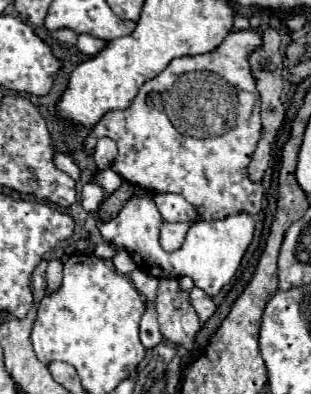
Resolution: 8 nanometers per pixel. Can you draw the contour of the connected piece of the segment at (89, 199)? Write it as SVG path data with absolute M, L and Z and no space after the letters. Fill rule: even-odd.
M93 181L83 184L83 190L81 190L81 204L88 213L92 213L98 210L99 205L103 202L106 196L105 191Z

